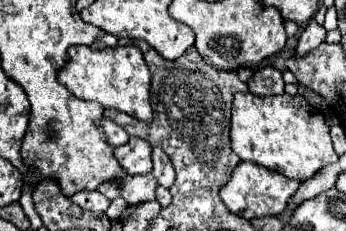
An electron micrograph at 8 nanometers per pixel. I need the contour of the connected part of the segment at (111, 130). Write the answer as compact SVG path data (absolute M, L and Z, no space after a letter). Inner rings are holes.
M100 118L98 120L98 126L104 128L104 134L106 134L106 140L110 146L120 146L124 142L128 142L128 134L122 126L116 126L116 122L112 122L110 118Z

